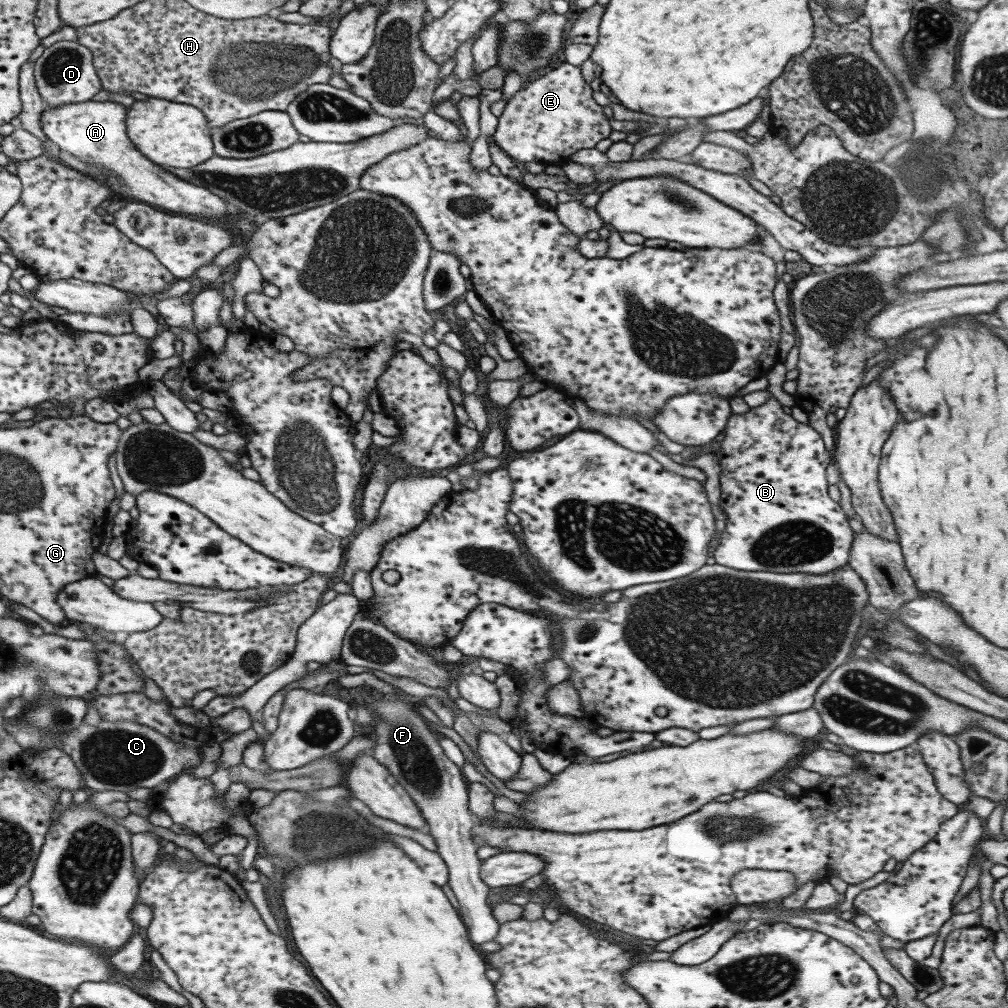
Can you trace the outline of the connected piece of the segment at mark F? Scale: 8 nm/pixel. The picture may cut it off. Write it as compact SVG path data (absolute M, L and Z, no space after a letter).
M403 695L384 696L373 702L370 708L380 719L374 721L371 738L376 745L372 756L388 768L422 811L428 823L428 834L432 835L437 845L436 851L447 864L447 885L460 903L457 912L468 929L469 940L476 945L486 944L496 939L501 924L494 918L493 909L489 906L489 887L479 876L482 859L476 854L479 845L472 832L476 819L469 810L468 786L462 780L462 770L446 757L438 743L441 736L414 709L413 702Z

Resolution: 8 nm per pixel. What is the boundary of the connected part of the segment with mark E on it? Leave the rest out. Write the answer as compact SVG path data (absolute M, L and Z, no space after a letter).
M564 63L514 94L499 117L493 140L500 150L521 164L534 160L544 164L562 165L571 158L573 152L595 147L612 132L609 120L602 112L603 107L594 101L592 93L592 88L584 80L580 67Z

